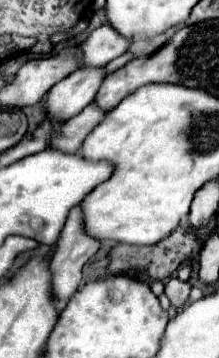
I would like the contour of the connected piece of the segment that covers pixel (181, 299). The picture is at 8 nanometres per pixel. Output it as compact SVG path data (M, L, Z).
M168 278L166 280L166 290L164 294L170 298L170 304L174 308L182 308L188 302L188 294L190 294L190 284L188 282L180 282L178 278Z

